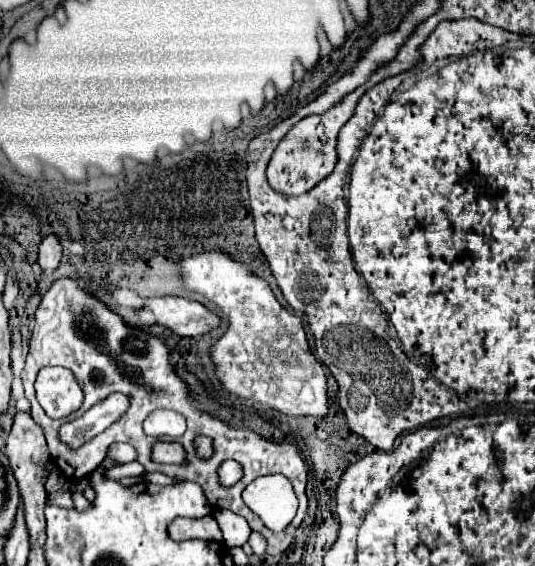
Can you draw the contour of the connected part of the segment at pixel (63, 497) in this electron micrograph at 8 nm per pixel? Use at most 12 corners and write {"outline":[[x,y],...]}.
{"outline":[[71,491],[48,495],[49,504],[71,509],[74,503]]}

